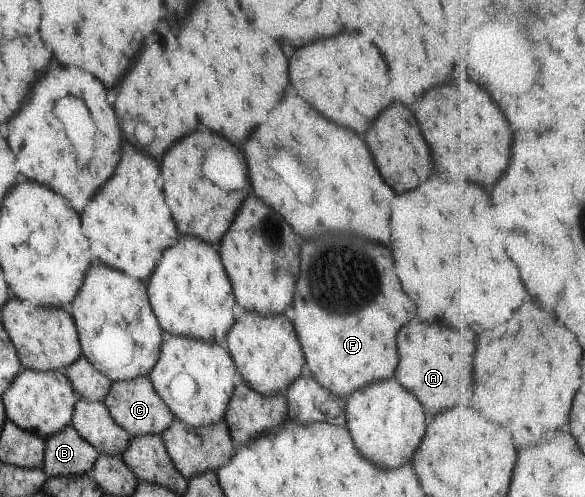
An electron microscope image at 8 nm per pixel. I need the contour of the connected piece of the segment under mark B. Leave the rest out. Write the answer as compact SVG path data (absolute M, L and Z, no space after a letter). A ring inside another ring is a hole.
M68 424L44 439L42 469L47 477L89 473L97 455L97 449Z

